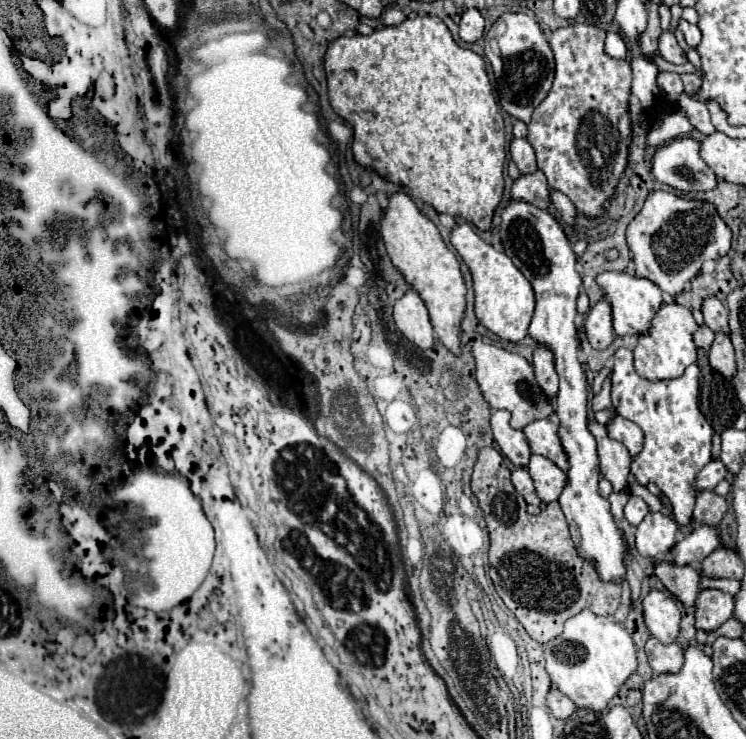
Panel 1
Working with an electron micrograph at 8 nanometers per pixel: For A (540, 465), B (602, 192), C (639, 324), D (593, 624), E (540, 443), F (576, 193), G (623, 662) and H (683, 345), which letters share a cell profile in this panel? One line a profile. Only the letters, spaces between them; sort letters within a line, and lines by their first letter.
A
B F
C
D G
E
H

